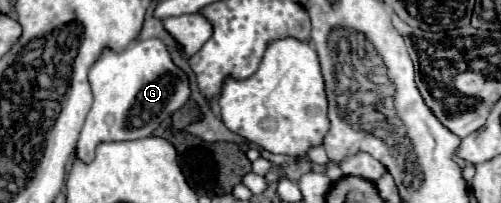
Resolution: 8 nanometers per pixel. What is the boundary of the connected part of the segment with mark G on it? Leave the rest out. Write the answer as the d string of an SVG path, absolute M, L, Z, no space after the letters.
M156 38L134 42L118 54L104 50L90 68L88 80L94 102L76 144L76 158L86 164L94 160L94 150L102 142L148 138L172 112L182 108L190 96L188 76L172 64L166 46Z

